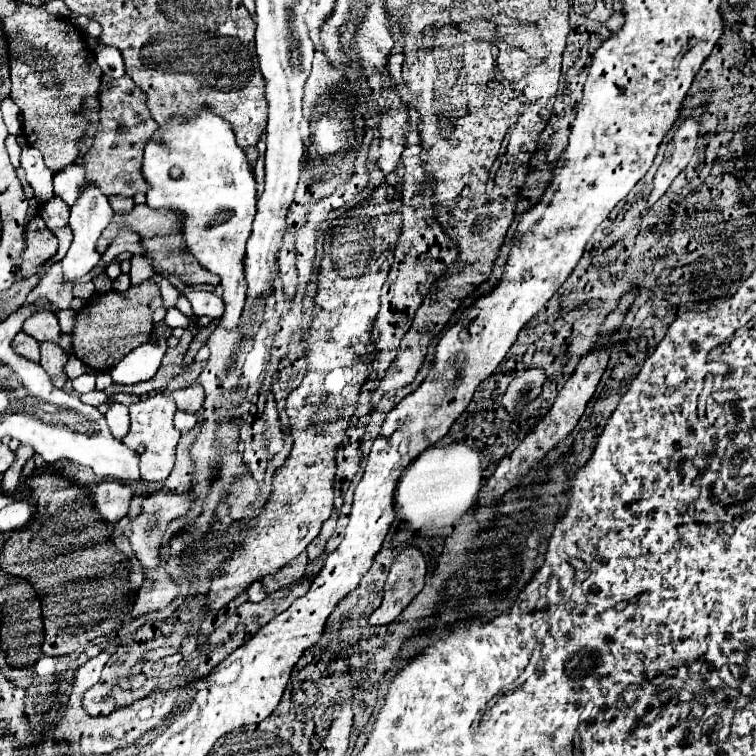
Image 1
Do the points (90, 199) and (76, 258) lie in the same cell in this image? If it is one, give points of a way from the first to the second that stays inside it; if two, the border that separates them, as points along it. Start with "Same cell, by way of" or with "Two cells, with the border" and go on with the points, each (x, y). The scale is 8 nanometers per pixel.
Same cell, by way of (85, 228)

